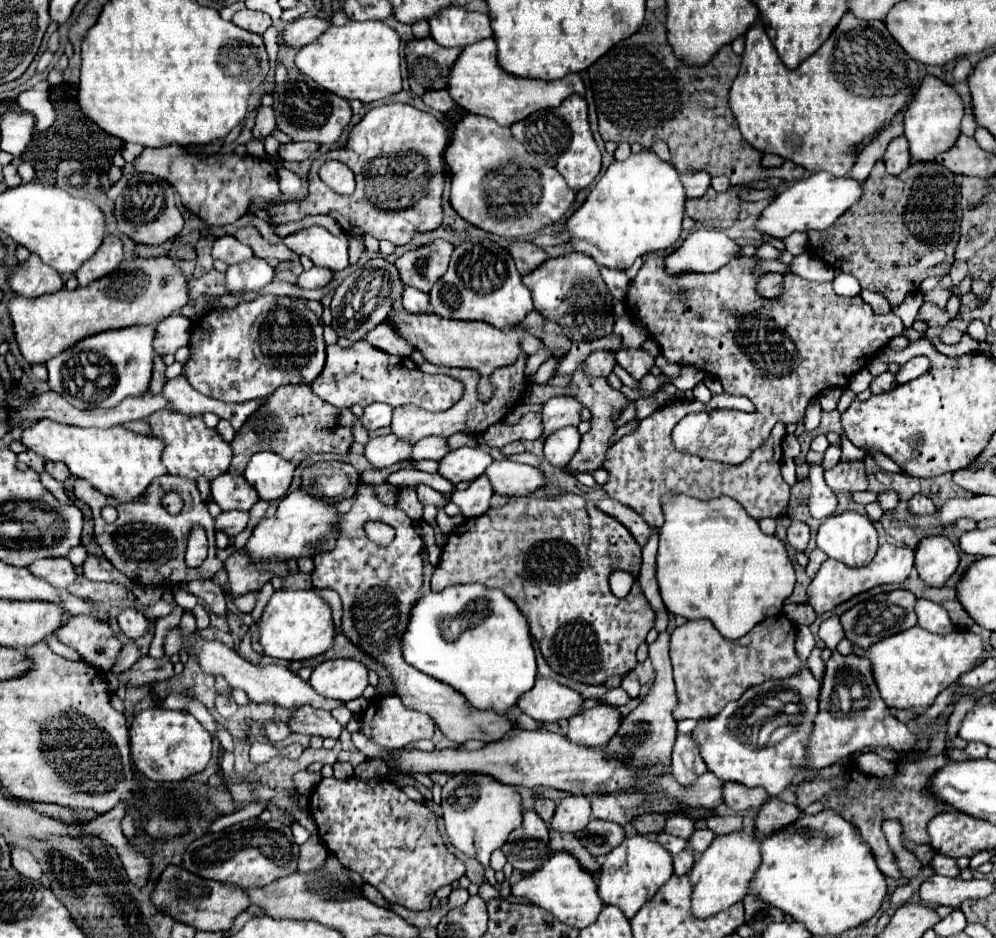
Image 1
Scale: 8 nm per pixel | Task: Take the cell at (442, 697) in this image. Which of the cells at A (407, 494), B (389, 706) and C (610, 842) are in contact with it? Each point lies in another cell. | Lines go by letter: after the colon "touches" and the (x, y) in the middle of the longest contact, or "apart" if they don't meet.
A: touches (404, 511)
B: touches (414, 709)
C: apart

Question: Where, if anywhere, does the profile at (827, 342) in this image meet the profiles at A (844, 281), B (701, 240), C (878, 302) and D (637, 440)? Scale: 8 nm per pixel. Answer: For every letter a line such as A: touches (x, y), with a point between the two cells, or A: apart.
A: touches (840, 294)
B: touches (697, 271)
C: touches (872, 308)
D: touches (723, 461)

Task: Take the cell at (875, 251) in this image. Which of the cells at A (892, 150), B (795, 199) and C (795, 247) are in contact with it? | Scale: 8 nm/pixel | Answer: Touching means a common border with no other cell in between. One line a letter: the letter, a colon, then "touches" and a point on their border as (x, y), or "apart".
A: touches (891, 173)
B: touches (842, 214)
C: touches (807, 242)

